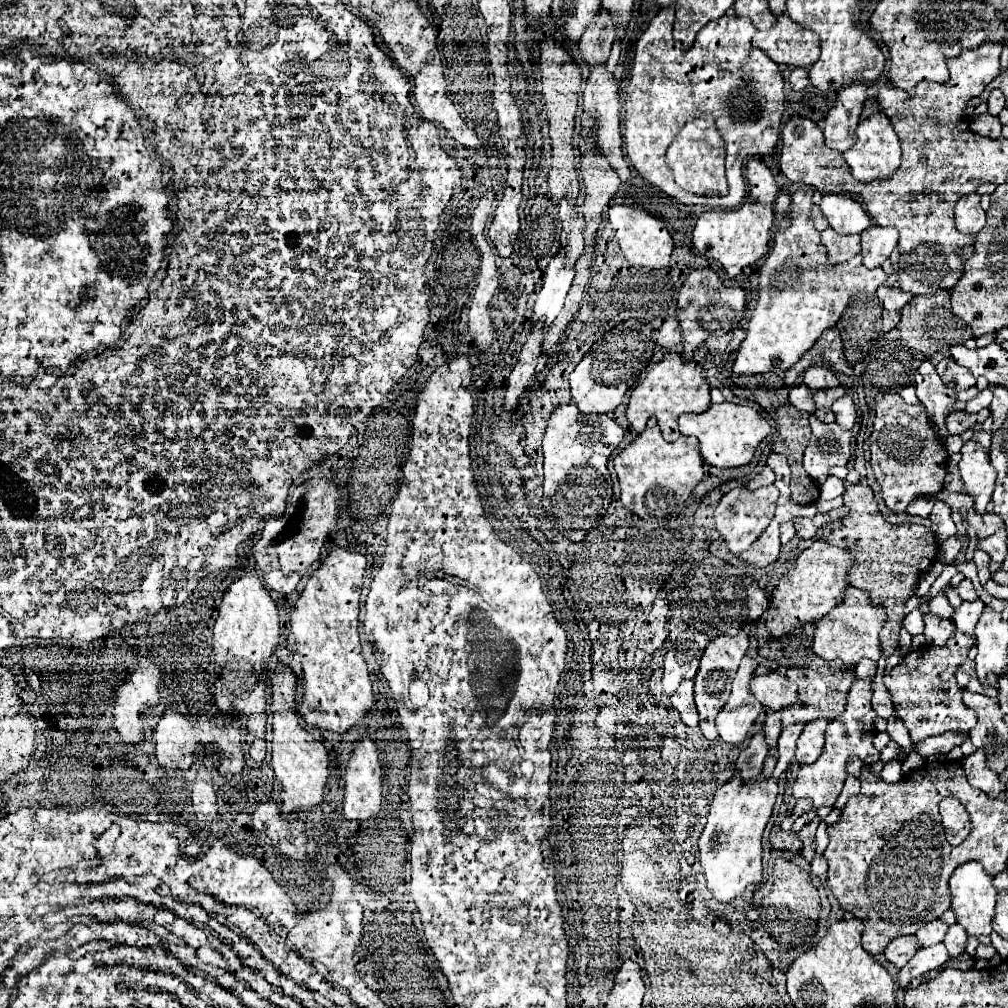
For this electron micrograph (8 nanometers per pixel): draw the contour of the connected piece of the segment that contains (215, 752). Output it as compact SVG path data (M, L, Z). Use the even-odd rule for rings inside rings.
M168 709L154 731L156 741L156 759L164 769L190 769L196 763L204 763L208 769L216 769L218 775L224 775L224 779L232 779L234 775L240 775L246 765L244 757L244 745L248 743L244 735L236 735L236 729L230 727L210 727L206 715L190 715L184 717L174 709ZM226 769L230 769L230 777L226 777Z

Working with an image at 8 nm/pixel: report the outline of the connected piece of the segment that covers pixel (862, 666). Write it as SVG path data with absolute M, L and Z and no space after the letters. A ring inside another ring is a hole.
M862 659L862 661L856 665L856 677L858 677L858 679L874 677L874 673L876 673L876 663L870 661L870 659Z

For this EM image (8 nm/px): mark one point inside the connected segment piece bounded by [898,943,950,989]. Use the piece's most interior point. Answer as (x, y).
(928, 958)

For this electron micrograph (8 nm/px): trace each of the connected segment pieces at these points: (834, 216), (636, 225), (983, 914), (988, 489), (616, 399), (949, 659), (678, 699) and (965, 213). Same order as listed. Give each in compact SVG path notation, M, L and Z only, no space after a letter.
M824 195L820 209L824 211L830 227L840 235L862 233L870 227L870 217L864 207L846 195Z
M616 205L616 207L610 209L608 215L610 215L610 223L614 227L616 239L622 247L622 253L626 255L630 265L644 265L644 267L650 267L650 269L668 267L674 243L672 243L672 237L666 229L666 225L660 219L648 215L642 209L628 207L628 205Z
M964 863L960 865L952 877L950 877L950 891L952 891L952 909L958 915L958 923L968 931L972 937L980 935L990 935L992 933L992 917L994 917L994 905L996 905L996 895L998 891L992 885L992 877L984 873L982 865L974 863Z
M970 439L962 447L962 459L958 463L962 481L970 495L974 495L974 507L978 513L986 511L986 503L992 497L996 469L990 465L988 449L984 449L978 441Z
M586 355L570 373L572 401L582 415L614 411L632 387L614 385L614 361L602 361L602 367L598 365L594 355Z
M954 629L952 637L942 647L924 645L904 655L904 659L884 675L884 687L890 691L896 717L906 725L914 743L946 731L970 731L976 725L974 711L964 705L962 687L954 677L958 667L966 661L966 653L972 649L974 641L974 635Z
M684 680L670 697L674 709L682 715L682 721L690 727L699 724L698 711L694 703L694 680Z
M972 193L956 203L956 229L962 233L978 233L986 223L984 209L980 207L980 195Z

